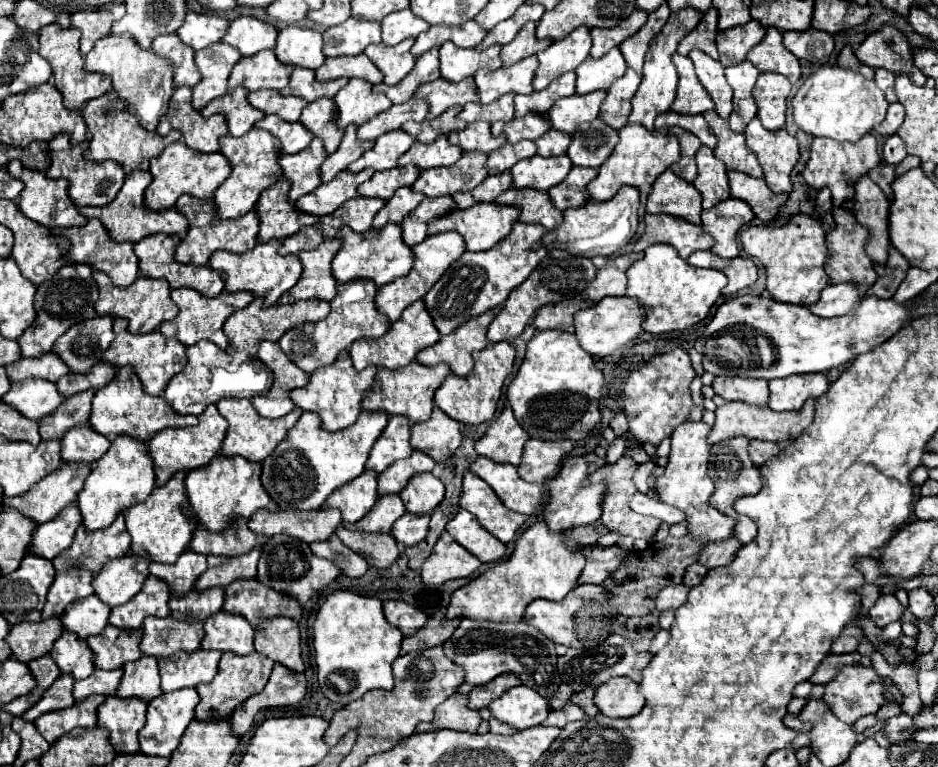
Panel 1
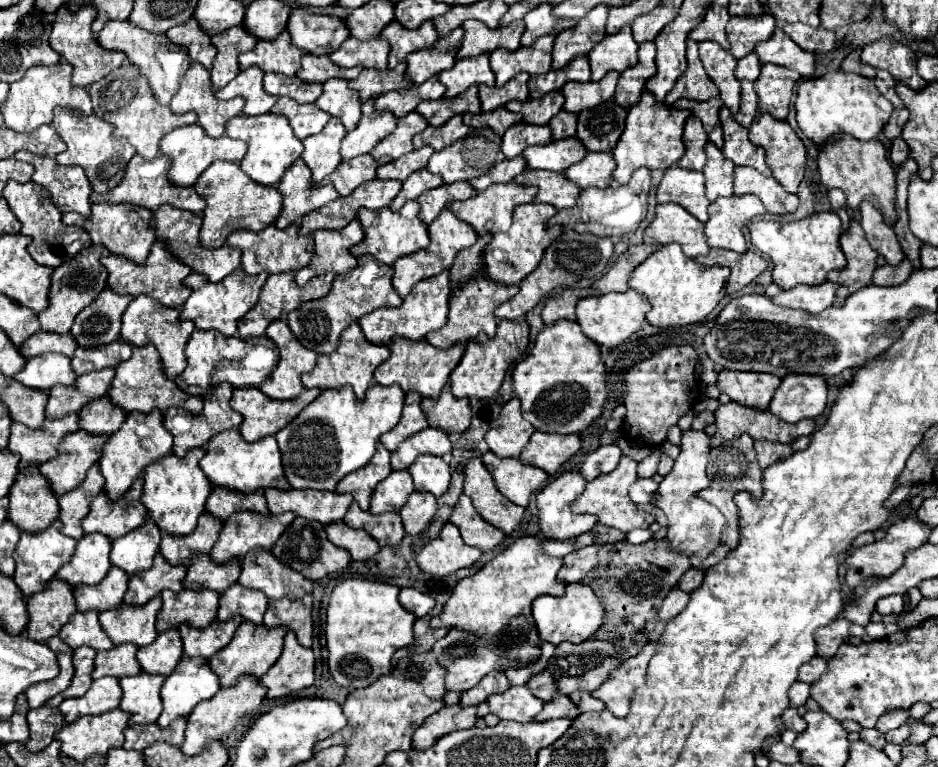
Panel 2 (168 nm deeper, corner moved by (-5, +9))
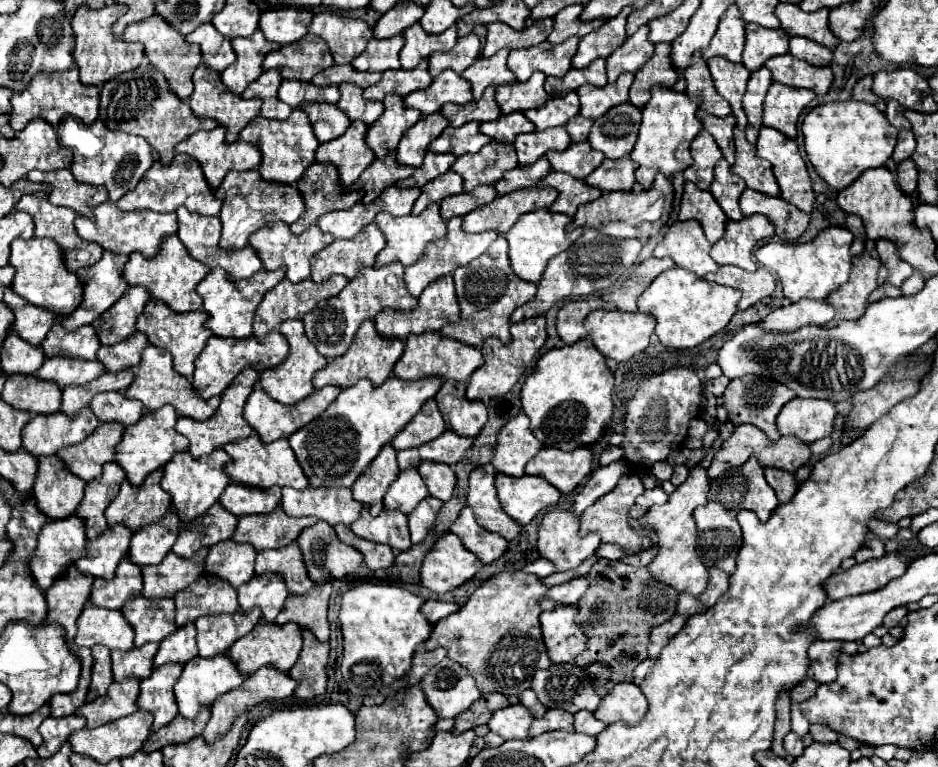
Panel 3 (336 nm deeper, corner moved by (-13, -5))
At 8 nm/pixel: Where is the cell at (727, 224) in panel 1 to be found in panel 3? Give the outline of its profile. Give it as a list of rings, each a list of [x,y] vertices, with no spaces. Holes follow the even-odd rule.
[[[754,214],[744,216],[738,222],[728,220],[724,236],[712,246],[710,256],[718,264],[732,264],[754,272],[758,266],[754,262],[754,248],[762,238],[774,236],[774,226],[768,218]]]

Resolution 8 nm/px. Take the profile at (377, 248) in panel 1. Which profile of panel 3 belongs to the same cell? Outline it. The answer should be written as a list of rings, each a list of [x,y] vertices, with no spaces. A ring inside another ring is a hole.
[[[430,204],[420,216],[402,216],[402,218],[394,218],[386,212],[380,212],[376,214],[374,218],[376,226],[380,228],[380,232],[384,234],[386,238],[386,248],[380,250],[378,258],[376,258],[376,264],[382,266],[382,264],[390,264],[390,262],[400,262],[404,266],[412,266],[414,262],[418,262],[424,254],[424,248],[428,242],[434,242],[434,240],[440,240],[444,238],[446,234],[446,222],[440,218],[440,212],[438,212],[438,204]]]

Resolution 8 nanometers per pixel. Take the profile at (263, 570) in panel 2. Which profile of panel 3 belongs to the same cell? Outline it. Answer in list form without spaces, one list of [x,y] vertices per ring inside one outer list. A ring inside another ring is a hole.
[[[292,542],[286,548],[278,550],[262,550],[256,554],[256,574],[276,572],[284,580],[290,594],[306,594],[314,582],[308,578],[308,572],[302,562],[302,554]]]

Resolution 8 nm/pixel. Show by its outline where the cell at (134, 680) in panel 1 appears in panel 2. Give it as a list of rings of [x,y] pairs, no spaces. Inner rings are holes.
[[[170,628],[166,632],[160,632],[156,640],[144,648],[138,648],[138,662],[142,666],[142,672],[146,674],[164,674],[168,676],[172,668],[176,668],[176,662],[182,658],[182,640],[178,628]]]

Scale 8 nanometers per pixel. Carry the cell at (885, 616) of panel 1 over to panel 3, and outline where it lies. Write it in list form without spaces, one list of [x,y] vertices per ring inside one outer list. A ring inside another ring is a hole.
[[[900,606],[900,608],[892,610],[892,612],[886,614],[886,618],[884,618],[884,626],[886,626],[886,628],[896,626],[896,624],[906,616],[906,614],[908,614],[908,608],[906,608],[906,606]]]

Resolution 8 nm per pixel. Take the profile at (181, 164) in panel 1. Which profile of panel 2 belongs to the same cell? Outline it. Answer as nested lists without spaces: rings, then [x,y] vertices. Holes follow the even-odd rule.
[[[190,124],[190,126],[180,126],[172,132],[168,132],[162,138],[160,144],[160,152],[164,156],[172,158],[172,168],[170,168],[170,180],[176,186],[194,186],[198,176],[216,160],[232,160],[232,162],[240,162],[246,156],[248,146],[242,140],[232,140],[226,134],[220,138],[210,138],[204,128],[200,128],[200,124]]]

